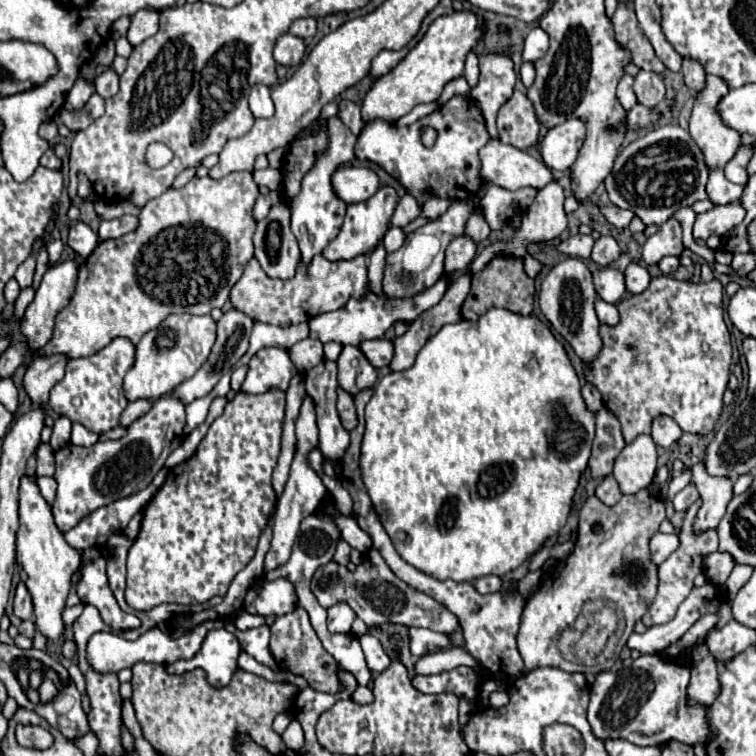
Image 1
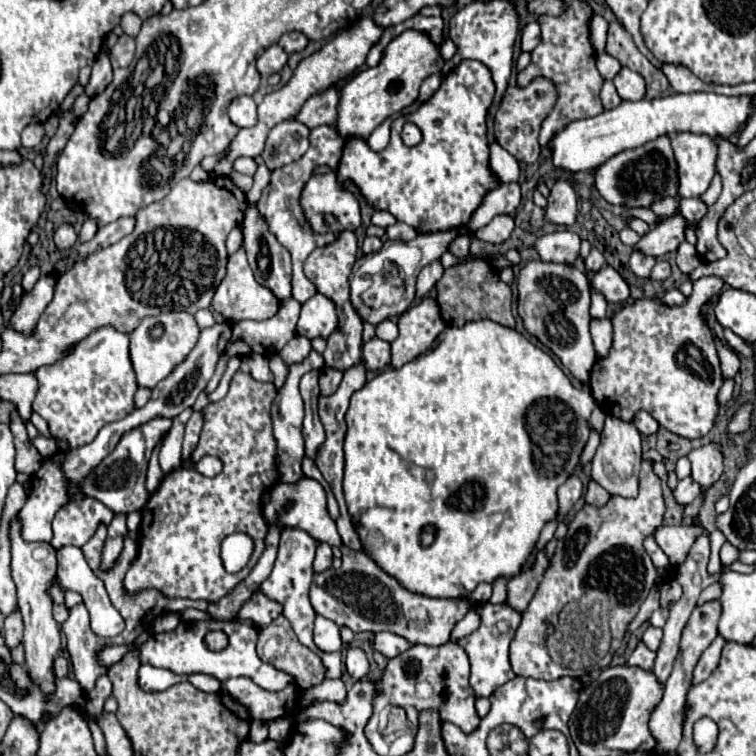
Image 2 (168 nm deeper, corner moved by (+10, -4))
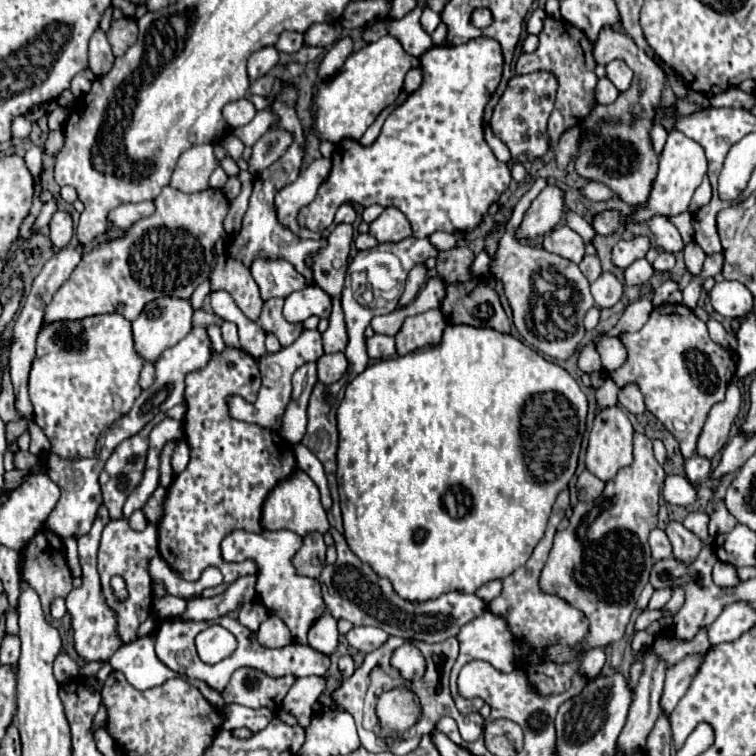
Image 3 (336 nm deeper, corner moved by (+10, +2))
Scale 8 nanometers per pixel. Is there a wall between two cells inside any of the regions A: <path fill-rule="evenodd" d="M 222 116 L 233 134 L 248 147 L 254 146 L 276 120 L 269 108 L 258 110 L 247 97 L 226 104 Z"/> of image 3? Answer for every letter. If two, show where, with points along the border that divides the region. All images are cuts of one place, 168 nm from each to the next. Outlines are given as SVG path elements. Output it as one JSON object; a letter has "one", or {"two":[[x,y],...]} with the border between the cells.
{"A":{"two":[[257,109],[249,121],[232,130]]}}

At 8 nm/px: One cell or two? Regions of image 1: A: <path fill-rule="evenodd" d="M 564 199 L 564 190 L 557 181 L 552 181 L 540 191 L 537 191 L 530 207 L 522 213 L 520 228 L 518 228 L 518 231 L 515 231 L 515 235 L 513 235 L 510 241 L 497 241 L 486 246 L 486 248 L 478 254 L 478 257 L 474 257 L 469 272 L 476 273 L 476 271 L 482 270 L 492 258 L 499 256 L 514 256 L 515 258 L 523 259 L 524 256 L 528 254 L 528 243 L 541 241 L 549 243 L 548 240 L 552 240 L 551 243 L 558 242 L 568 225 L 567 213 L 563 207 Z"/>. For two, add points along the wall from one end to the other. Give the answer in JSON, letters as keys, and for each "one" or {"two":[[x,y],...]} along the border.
{"A":"one"}

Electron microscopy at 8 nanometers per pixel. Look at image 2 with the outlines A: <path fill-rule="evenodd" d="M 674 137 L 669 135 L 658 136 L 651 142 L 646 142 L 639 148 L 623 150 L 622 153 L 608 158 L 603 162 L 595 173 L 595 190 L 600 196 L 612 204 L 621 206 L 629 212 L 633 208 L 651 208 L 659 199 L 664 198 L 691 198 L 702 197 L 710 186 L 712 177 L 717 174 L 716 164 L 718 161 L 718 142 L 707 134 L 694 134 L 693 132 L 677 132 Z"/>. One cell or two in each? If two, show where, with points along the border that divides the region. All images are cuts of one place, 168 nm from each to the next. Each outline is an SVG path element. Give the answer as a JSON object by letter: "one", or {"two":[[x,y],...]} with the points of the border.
{"A":{"two":[[672,137],[670,143],[674,160],[677,164],[677,191],[679,198]]}}

